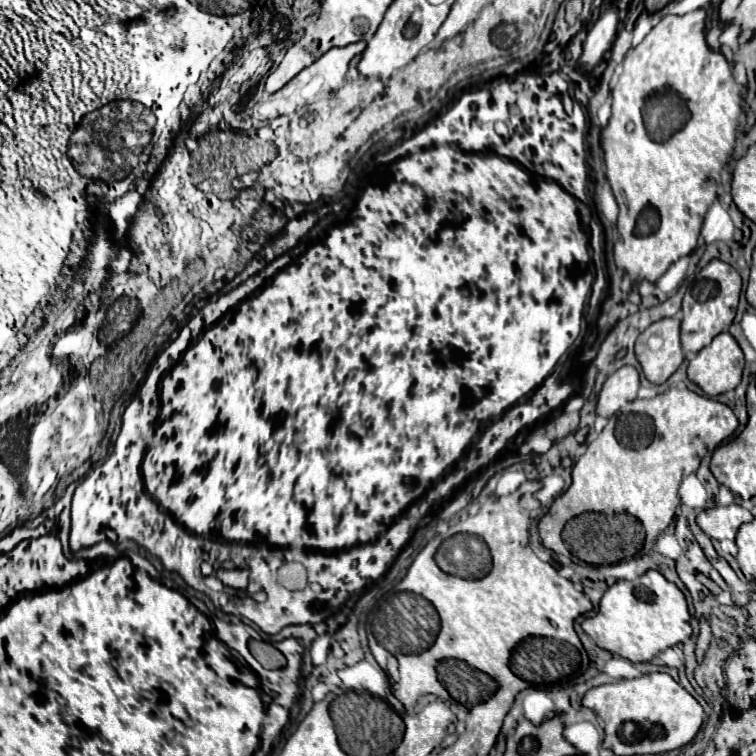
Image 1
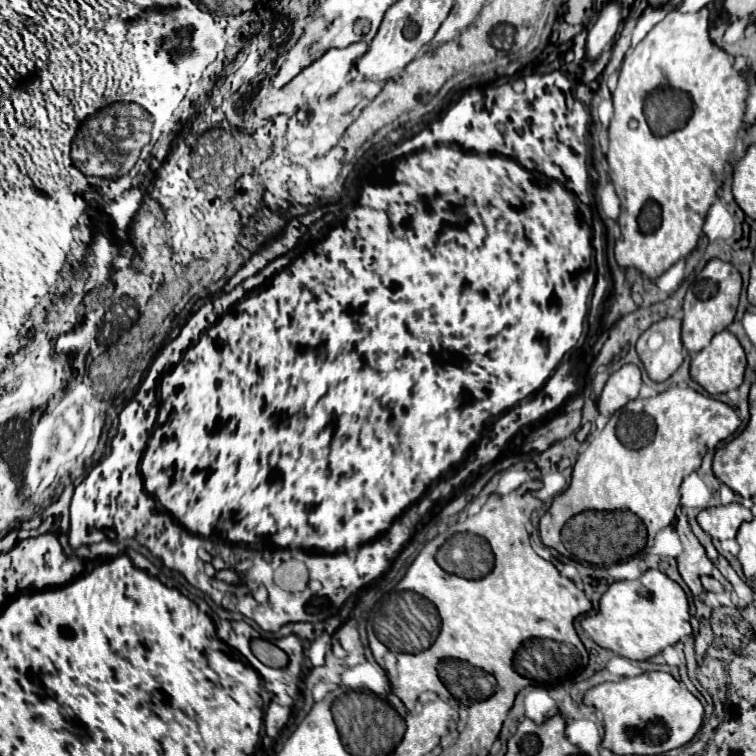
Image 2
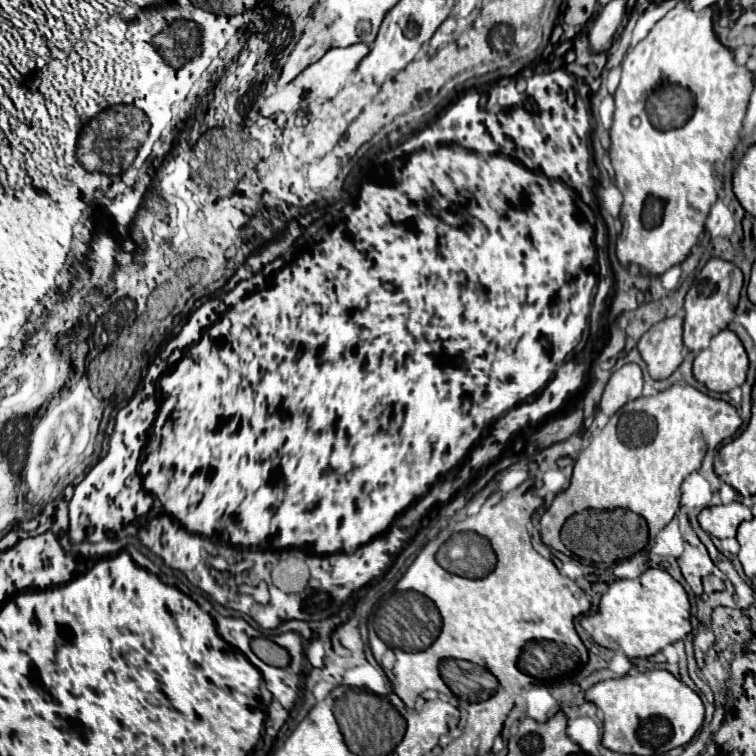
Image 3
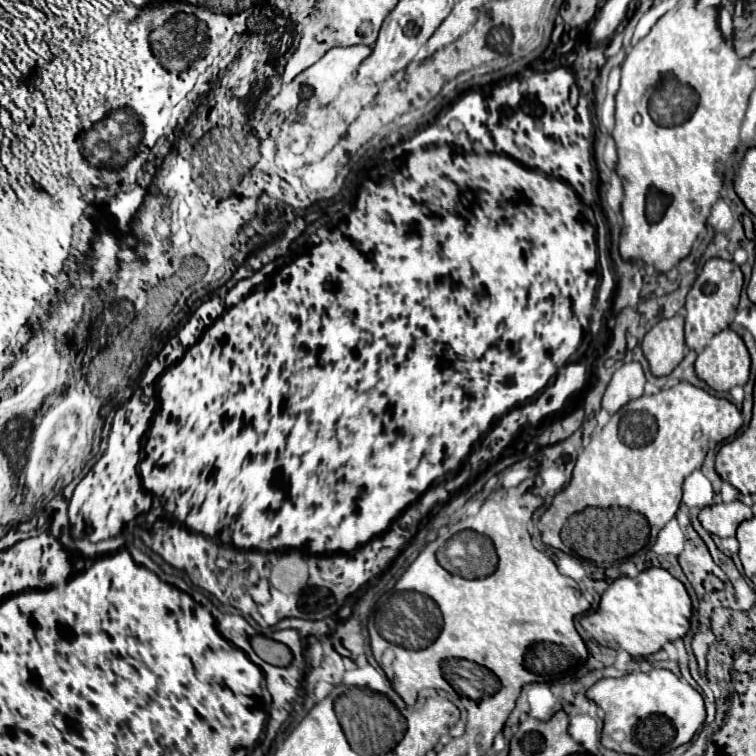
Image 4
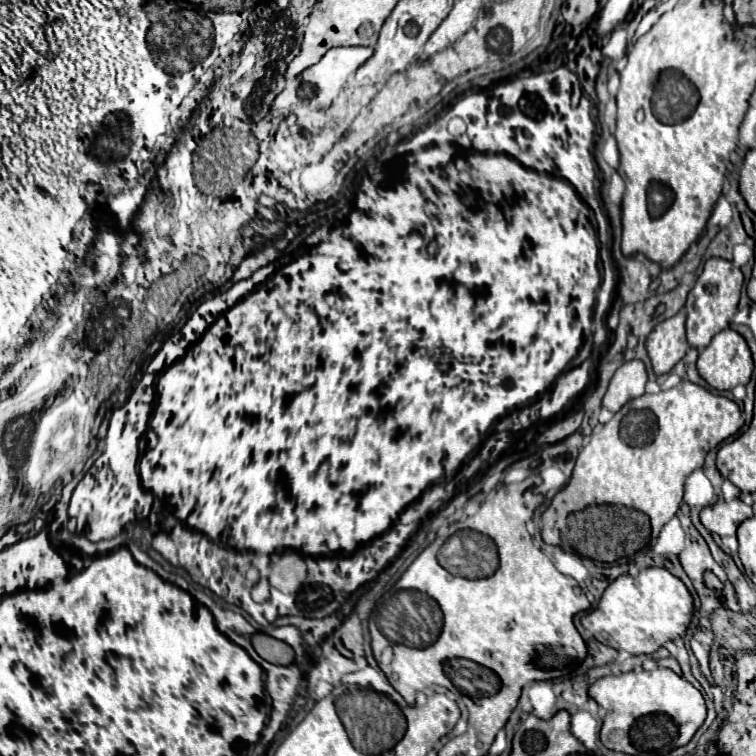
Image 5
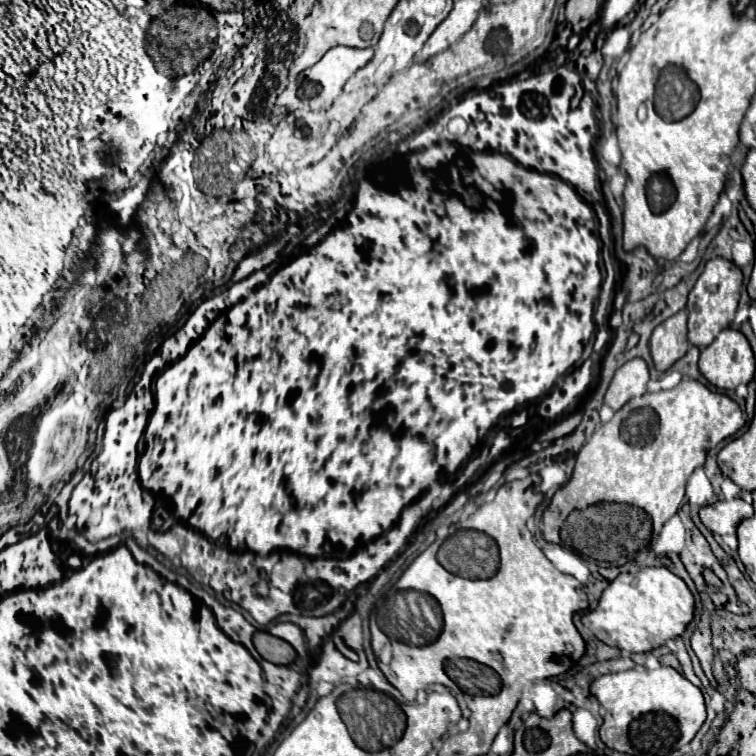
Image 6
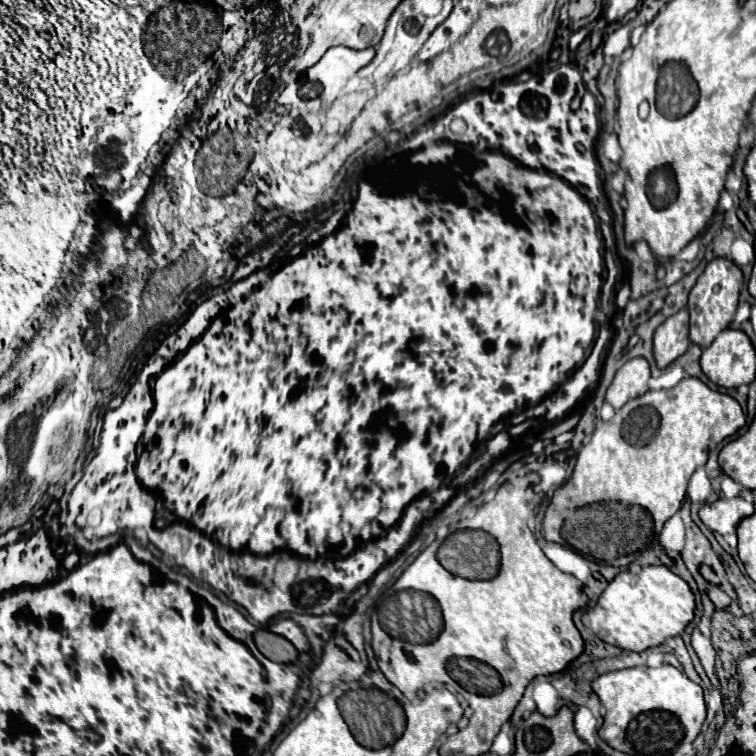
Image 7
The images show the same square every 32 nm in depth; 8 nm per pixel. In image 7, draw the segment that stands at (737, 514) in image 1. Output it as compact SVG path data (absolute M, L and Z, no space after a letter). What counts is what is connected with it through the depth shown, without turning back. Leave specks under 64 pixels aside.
M718 498L716 502L708 502L700 508L702 522L718 534L734 534L740 520L754 514L754 506L744 498Z

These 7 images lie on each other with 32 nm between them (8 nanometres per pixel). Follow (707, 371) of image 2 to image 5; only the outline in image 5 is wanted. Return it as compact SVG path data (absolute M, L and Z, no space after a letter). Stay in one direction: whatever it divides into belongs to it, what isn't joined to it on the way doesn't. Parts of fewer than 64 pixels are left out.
M732 328L716 334L698 358L700 376L716 390L732 390L738 384L748 384L752 370L752 352L744 336Z

